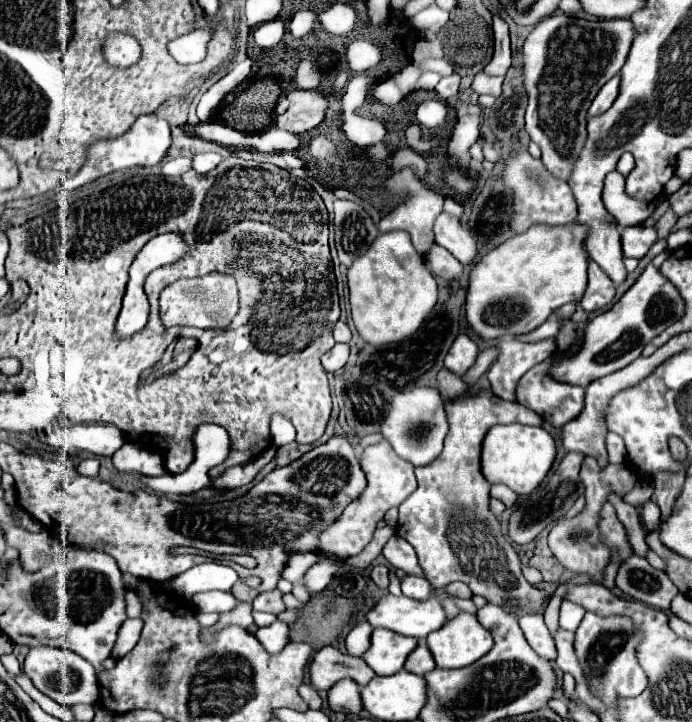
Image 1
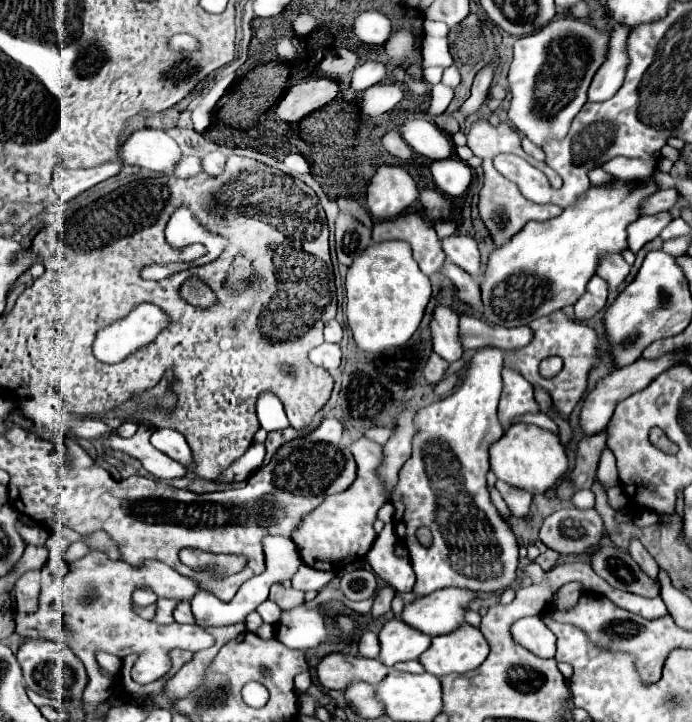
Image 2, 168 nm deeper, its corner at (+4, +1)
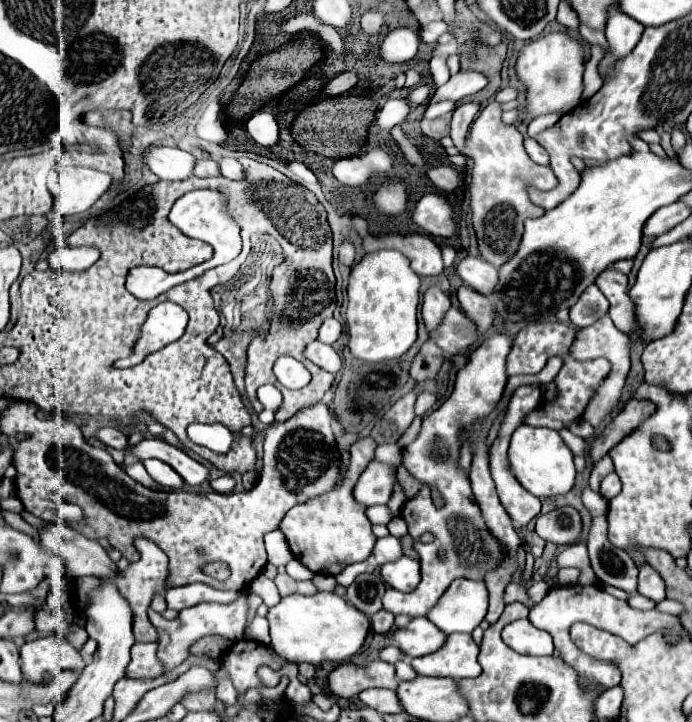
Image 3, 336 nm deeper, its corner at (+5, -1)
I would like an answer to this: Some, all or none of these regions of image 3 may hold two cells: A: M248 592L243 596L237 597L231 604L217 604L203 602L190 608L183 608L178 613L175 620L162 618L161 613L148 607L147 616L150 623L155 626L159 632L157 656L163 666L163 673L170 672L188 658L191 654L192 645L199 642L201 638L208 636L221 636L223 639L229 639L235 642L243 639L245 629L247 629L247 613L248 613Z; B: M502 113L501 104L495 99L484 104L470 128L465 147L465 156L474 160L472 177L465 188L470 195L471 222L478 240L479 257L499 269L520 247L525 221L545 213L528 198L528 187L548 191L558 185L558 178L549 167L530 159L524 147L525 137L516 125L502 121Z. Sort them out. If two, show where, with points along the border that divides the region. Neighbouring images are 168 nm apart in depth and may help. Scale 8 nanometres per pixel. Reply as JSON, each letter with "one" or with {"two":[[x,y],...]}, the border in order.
{"A":"one","B":"one"}

